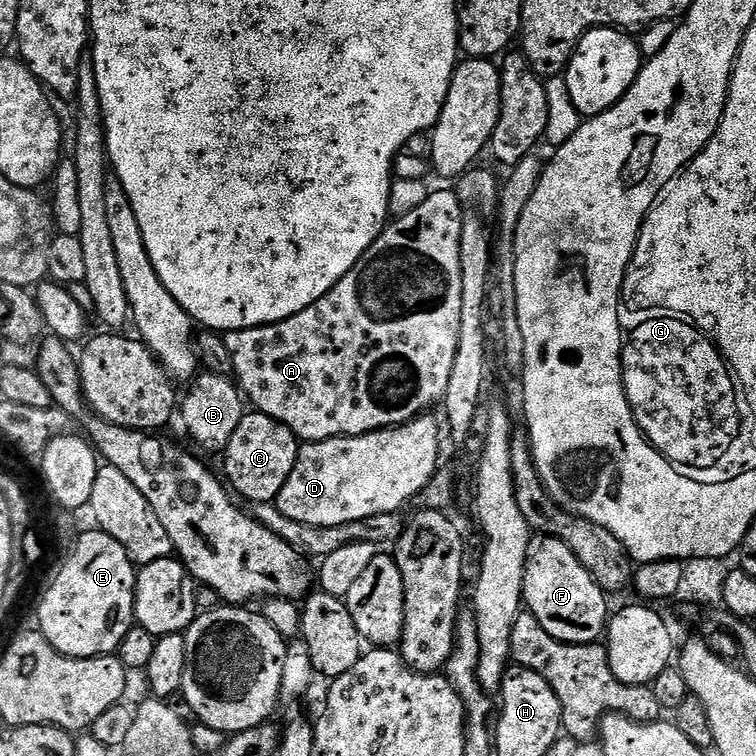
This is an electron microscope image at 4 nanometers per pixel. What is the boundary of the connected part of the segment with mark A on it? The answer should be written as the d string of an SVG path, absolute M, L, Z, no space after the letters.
M455 191L432 192L417 208L409 210L405 216L391 221L380 233L370 250L358 258L358 262L335 284L318 302L306 306L298 314L280 320L276 324L263 324L257 328L243 328L224 336L226 350L230 350L230 362L235 383L246 397L247 403L255 411L266 414L282 422L304 442L329 440L339 436L357 436L383 428L393 428L405 424L415 416L425 415L431 404L439 405L444 399L446 382L450 380L450 369L454 366L454 354L458 348L458 322L462 322L462 262L460 243L462 242L462 218L465 209Z

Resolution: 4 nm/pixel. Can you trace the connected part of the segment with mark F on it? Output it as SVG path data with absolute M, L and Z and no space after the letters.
M533 535L526 558L524 604L555 640L567 644L595 644L605 635L610 619L609 597L594 582L578 558L558 538Z

